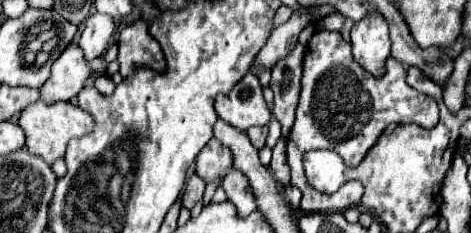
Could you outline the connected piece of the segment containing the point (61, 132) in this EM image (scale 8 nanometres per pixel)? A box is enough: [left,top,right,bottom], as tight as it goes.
[19,100,93,164]

